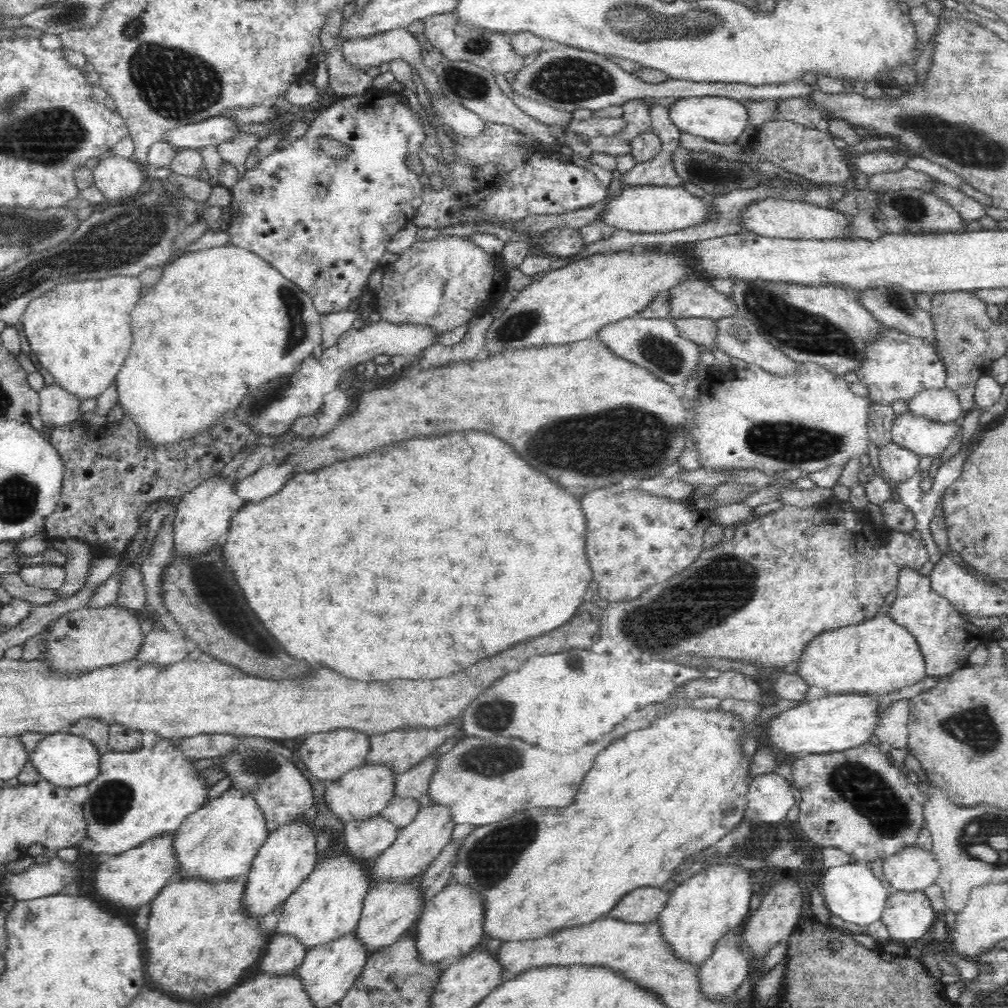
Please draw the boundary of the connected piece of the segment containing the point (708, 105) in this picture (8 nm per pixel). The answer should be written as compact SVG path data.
M680 98L670 109L672 122L690 136L705 138L718 143L732 143L750 126L750 110L740 100L730 98Z

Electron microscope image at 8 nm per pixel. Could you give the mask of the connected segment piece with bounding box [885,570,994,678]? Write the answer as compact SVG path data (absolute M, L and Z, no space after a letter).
M911 570L900 574L897 598L885 611L916 636L926 661L926 674L932 678L948 676L968 666L975 650L986 648L994 641L993 631L970 622L952 601L929 585L928 578Z

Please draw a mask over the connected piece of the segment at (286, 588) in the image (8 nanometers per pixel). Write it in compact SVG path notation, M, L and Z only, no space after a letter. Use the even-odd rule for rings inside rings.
M458 430L440 436L406 438L392 446L376 446L364 456L338 459L316 472L298 474L287 481L278 494L258 504L243 506L233 514L222 545L240 586L246 590L246 598L250 598L250 607L290 654L306 662L320 662L340 676L354 680L432 680L460 672L486 656L569 624L584 604L588 586L593 582L586 551L586 530L580 498L530 466L500 438L480 430Z

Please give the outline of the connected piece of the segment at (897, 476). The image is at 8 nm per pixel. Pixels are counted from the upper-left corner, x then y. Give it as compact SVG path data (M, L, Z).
M889 443L880 447L880 467L893 482L903 481L913 476L916 469L919 468L920 460L921 457L914 450L896 443Z

